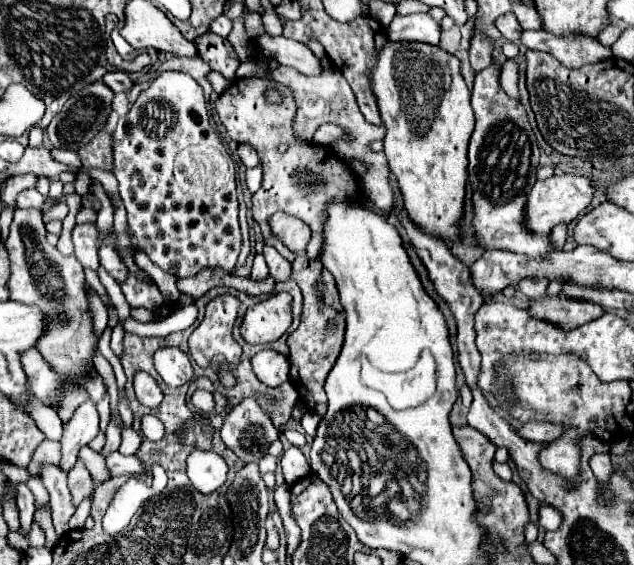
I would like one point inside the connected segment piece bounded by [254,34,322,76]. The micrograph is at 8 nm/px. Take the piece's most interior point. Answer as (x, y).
(289, 52)

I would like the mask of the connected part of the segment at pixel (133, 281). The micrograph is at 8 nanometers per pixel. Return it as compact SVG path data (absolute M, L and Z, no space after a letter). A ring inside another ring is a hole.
M128 276L128 282L122 284L122 292L132 308L142 306L146 310L154 310L154 306L162 304L162 294L158 286L152 282L142 282L134 276Z

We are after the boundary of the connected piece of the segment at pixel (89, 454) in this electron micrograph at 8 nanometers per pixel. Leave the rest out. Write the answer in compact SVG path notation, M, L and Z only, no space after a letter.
M82 448L80 450L80 460L86 464L86 468L92 474L96 484L104 484L106 480L110 480L110 470L106 466L106 458L100 456L98 452L94 452L90 448Z

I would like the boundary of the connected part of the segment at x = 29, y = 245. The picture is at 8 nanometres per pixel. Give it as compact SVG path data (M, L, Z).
M36 208L14 212L6 250L12 262L12 276L8 280L10 300L38 304L40 308L46 308L50 316L54 316L54 332L46 332L42 344L38 344L38 350L46 356L58 374L66 374L70 380L74 380L74 386L68 388L58 402L58 416L66 420L72 416L74 408L78 408L78 404L88 398L88 392L84 390L84 374L86 366L92 364L94 348L98 344L98 338L92 332L92 320L78 320L78 312L88 308L84 292L84 268L78 264L74 254L62 256L54 246L46 242L42 210Z

